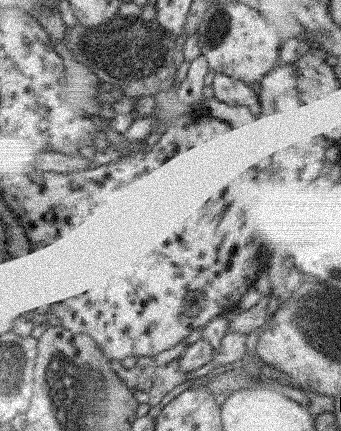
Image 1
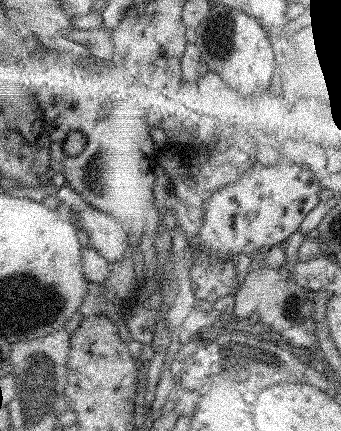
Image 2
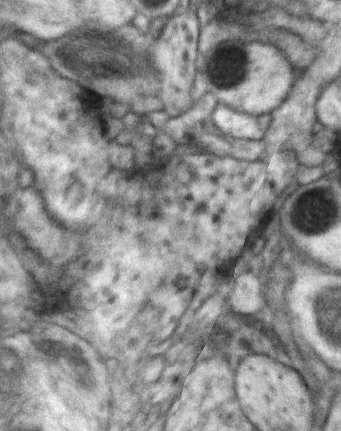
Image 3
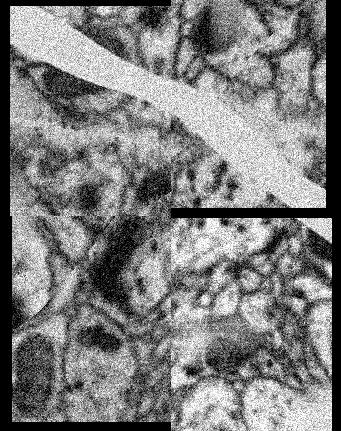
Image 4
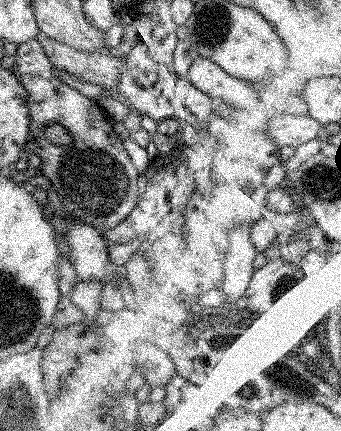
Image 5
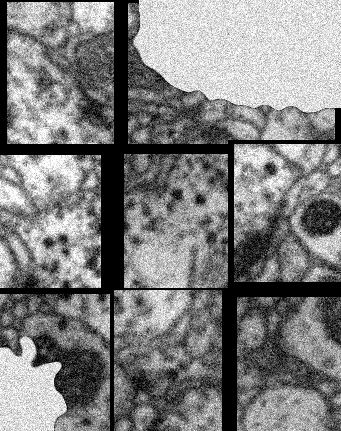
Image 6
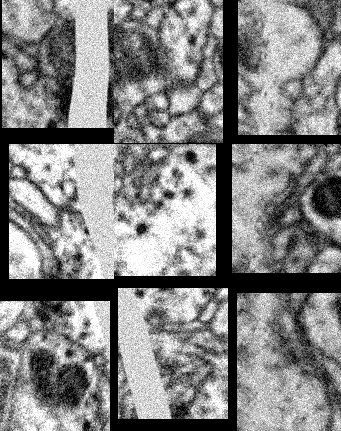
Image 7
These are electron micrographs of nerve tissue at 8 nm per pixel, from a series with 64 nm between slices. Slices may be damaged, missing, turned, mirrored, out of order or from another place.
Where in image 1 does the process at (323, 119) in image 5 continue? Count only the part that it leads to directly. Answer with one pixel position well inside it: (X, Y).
(319, 89)

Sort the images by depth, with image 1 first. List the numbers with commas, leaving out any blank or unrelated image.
1, 6, 7, 3, 4, 2, 5

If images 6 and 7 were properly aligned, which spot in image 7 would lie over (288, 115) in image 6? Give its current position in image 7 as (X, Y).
(315, 99)

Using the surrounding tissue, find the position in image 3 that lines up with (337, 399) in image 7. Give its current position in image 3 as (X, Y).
(316, 394)

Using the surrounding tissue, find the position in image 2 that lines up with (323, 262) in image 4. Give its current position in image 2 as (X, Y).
(336, 254)

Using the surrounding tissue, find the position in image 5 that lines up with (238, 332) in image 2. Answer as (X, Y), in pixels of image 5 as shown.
(223, 326)

